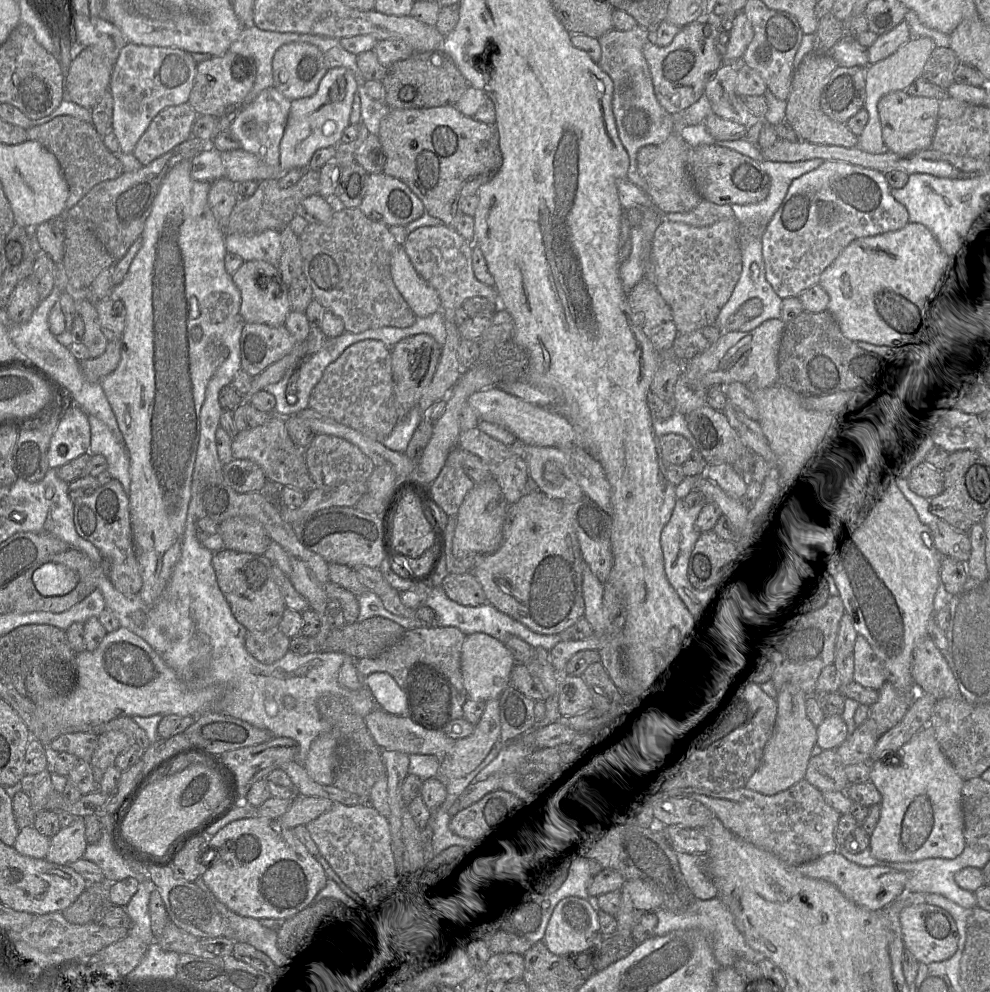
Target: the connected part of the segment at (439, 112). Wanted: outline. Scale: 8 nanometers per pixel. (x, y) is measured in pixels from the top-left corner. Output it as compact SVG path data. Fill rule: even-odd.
M455 106L390 110L381 120L378 133L380 151L384 155L383 173L404 184L422 201L426 213L454 227L459 215L459 201L477 195L480 186L489 182L501 169L503 156L499 132L495 124L486 124L460 113Z

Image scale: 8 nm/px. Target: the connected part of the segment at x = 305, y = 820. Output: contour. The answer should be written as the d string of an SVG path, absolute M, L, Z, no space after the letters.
M297 796L289 809L279 821L286 827L293 829L298 825L307 825L310 821L332 809L335 802L317 796Z

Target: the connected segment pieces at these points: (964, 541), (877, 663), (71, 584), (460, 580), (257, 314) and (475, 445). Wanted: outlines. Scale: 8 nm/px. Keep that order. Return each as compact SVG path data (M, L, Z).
M943 520L929 527L934 538L934 545L942 556L950 556L966 563L971 554L971 542L968 534L952 528Z
M857 635L854 650L854 682L879 691L887 682L886 669L865 638Z
M49 562L34 571L32 580L42 595L61 596L75 587L78 575L63 564Z
M472 572L449 573L442 582L446 595L463 606L476 607L486 602L483 589Z
M262 260L244 261L232 275L233 282L241 293L240 317L245 323L266 324L271 327L285 325L291 312L288 286L283 283L277 267Z
M476 427L460 433L458 447L479 457L486 464L492 477L499 483L509 505L516 503L521 497L530 493L527 488L529 477L527 463L522 456L513 453L509 446L491 438Z

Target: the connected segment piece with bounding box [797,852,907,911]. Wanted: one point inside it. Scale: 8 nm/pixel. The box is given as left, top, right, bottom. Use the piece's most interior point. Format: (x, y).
(873, 888)

